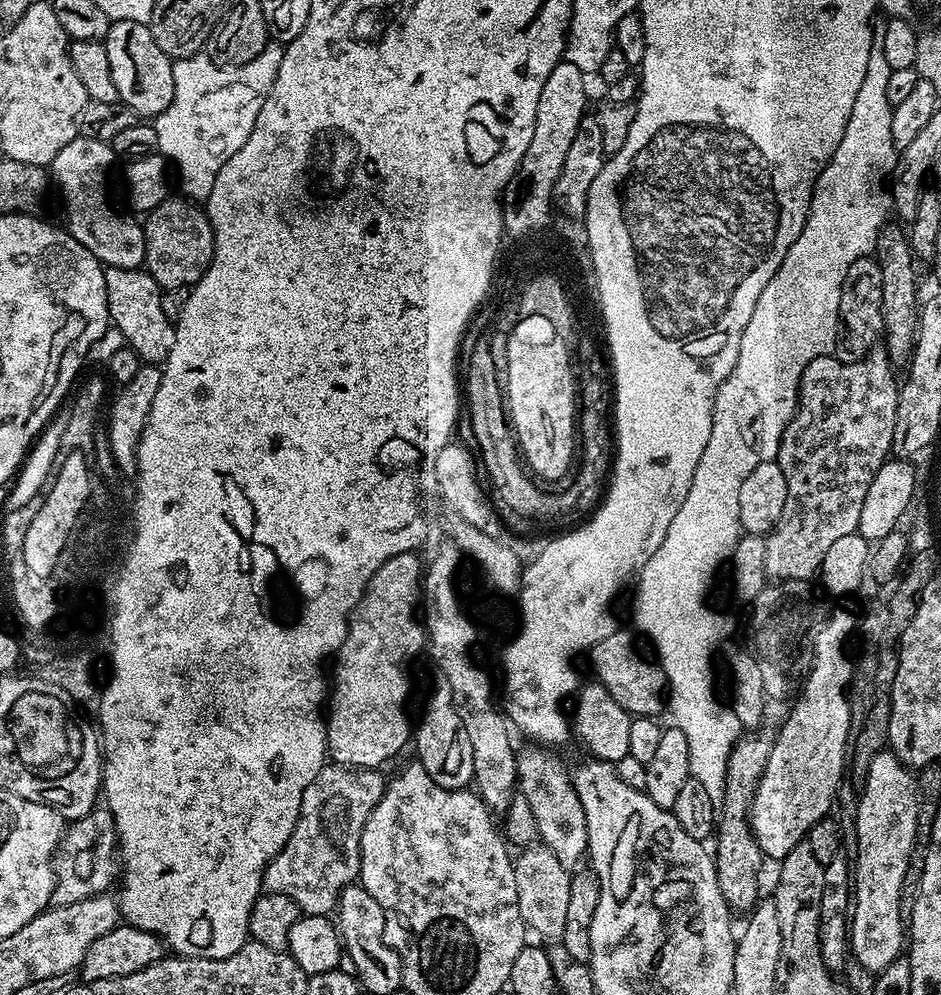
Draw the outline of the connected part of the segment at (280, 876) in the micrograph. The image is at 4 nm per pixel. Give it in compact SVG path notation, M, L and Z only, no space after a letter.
M329 763L306 786L302 794L300 817L294 834L282 846L277 856L264 867L263 887L268 892L286 894L306 916L328 916L336 907L342 889L360 875L360 843L362 830L384 793L386 776L374 768L345 768L342 764Z

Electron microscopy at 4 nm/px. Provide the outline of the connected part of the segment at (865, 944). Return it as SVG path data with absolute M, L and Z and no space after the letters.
M885 750L870 762L859 796L850 952L869 974L875 974L890 966L890 962L902 954L906 944L906 925L902 918L898 918L898 898L902 894L902 878L906 878L906 866L916 833L920 786L913 769L907 768L891 750Z

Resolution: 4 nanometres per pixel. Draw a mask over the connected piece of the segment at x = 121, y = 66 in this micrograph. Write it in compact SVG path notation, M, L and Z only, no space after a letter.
M113 20L108 25L102 43L106 59L110 61L110 78L114 86L118 86L119 103L140 118L160 116L174 98L174 78L178 72L172 69L172 57L158 47L158 42L154 42L154 34L147 24Z

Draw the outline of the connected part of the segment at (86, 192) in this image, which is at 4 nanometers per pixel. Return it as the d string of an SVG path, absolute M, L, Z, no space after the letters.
M78 134L52 159L50 176L55 183L56 180L60 183L67 232L107 267L140 268L144 264L144 229L131 220L131 215L123 216L118 209L112 208L112 200L108 197L108 171L117 160L109 141Z

